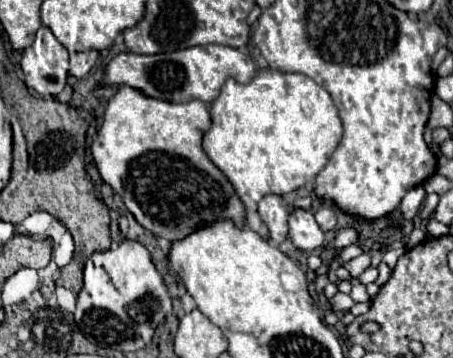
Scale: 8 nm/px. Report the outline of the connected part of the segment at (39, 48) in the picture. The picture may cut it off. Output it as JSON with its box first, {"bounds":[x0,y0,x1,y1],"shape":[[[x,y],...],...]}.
{"bounds":[22,26,68,96],"shape":[[[42,26],[36,40],[22,56],[24,82],[40,96],[58,96],[68,80],[68,50],[54,38],[48,26]]]}

